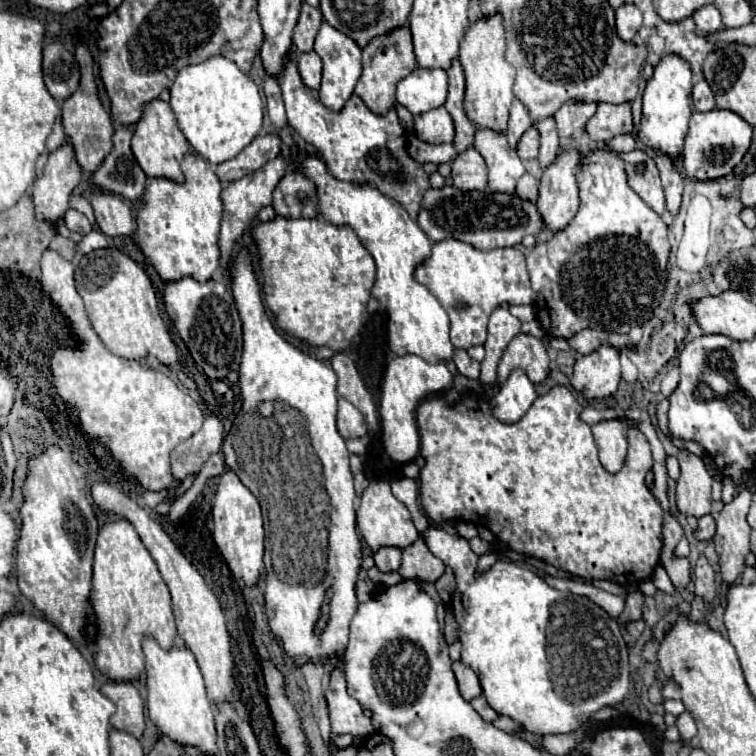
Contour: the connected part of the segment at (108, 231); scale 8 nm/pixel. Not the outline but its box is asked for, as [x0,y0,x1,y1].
[90,191,136,237]

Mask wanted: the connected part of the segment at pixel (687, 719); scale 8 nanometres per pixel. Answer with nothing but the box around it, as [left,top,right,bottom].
[676,713,696,743]

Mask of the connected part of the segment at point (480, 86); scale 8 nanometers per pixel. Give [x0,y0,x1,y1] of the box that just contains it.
[458,13,514,131]

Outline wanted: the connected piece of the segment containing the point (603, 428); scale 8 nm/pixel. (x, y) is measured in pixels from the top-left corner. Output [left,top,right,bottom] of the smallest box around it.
[592,421,634,473]

